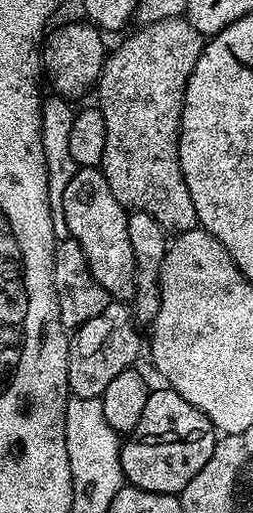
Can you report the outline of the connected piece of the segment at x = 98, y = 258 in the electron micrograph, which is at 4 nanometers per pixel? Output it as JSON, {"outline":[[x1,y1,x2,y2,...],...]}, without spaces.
{"outline":[[82,167,71,177,71,185,63,192,63,217,67,221,70,236,79,241,87,265,109,294,110,300,132,300,137,291,135,277,135,253,131,249,131,237,127,234,129,211,111,193,107,177,96,167]]}

